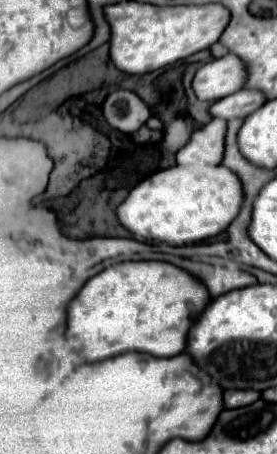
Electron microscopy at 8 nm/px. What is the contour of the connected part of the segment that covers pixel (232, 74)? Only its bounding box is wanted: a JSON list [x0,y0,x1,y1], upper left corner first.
[193,53,245,101]

